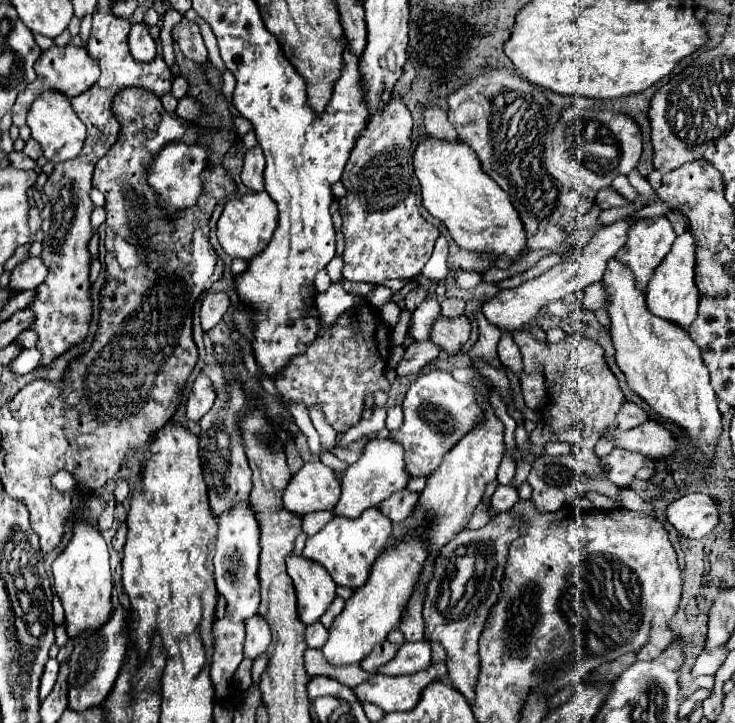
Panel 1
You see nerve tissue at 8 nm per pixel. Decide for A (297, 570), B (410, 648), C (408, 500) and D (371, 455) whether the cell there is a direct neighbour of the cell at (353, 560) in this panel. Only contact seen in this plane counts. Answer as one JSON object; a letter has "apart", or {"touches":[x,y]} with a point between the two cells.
{"A":{"touches":[321,566]},"B":"apart","C":{"touches":[386,516]},"D":{"touches":[359,515]}}

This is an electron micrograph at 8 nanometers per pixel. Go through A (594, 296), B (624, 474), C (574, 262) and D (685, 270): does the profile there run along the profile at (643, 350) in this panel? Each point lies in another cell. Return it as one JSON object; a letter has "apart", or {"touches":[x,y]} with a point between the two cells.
{"A":{"touches":[606,293]},"B":"apart","C":{"touches":[606,266]},"D":{"touches":[658,315]}}

